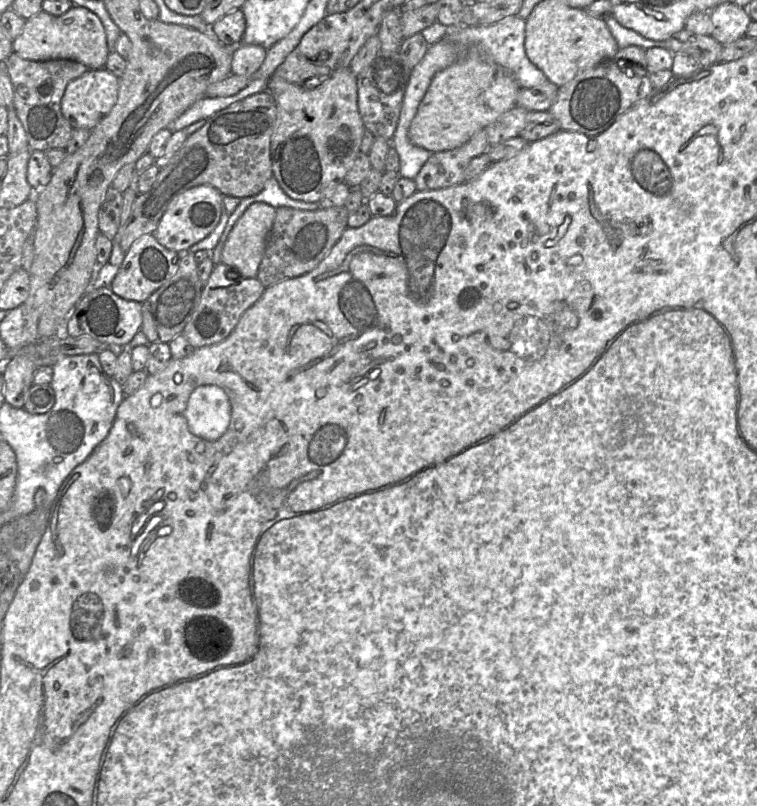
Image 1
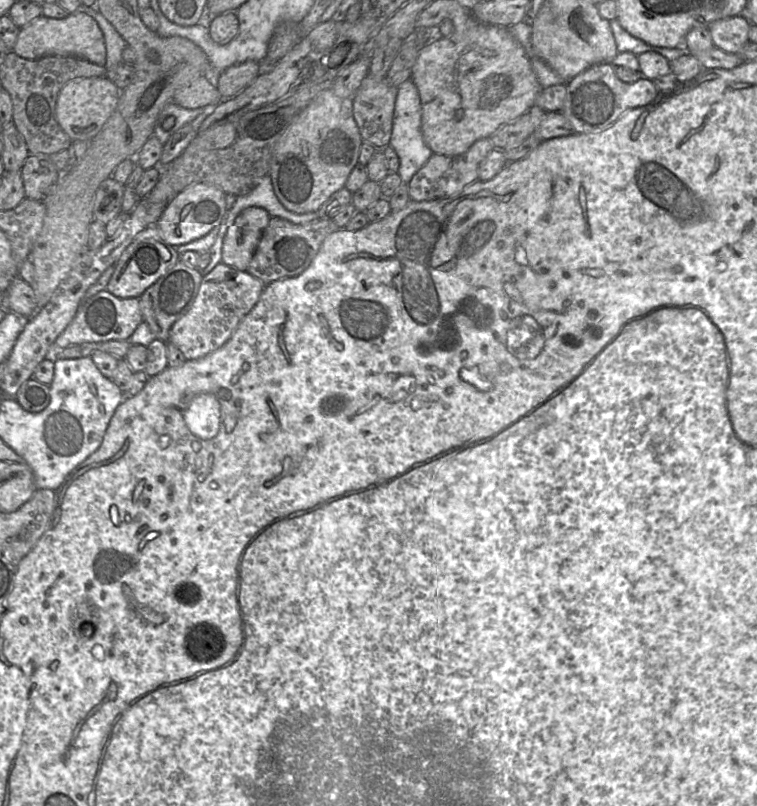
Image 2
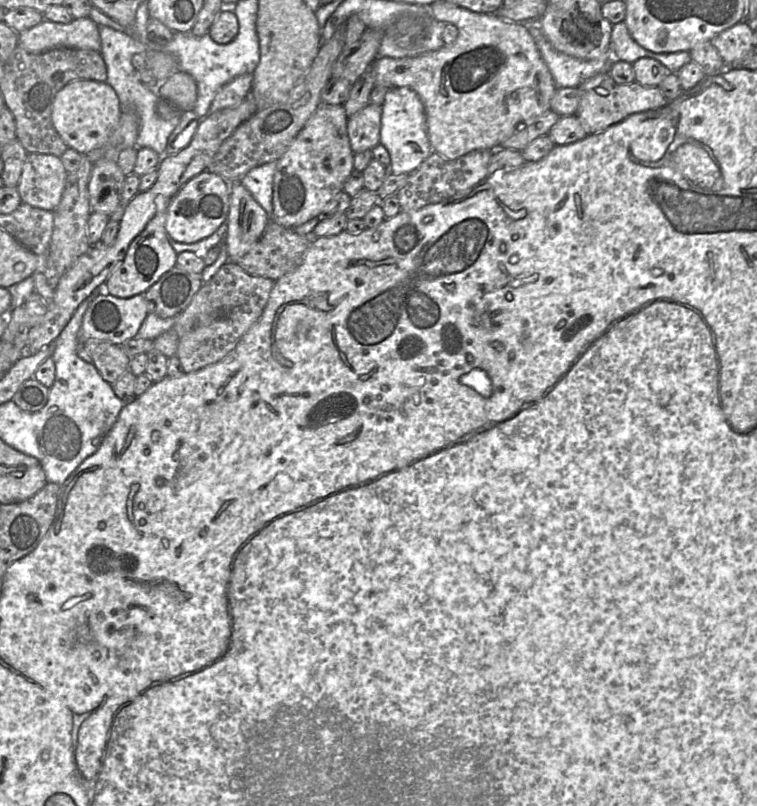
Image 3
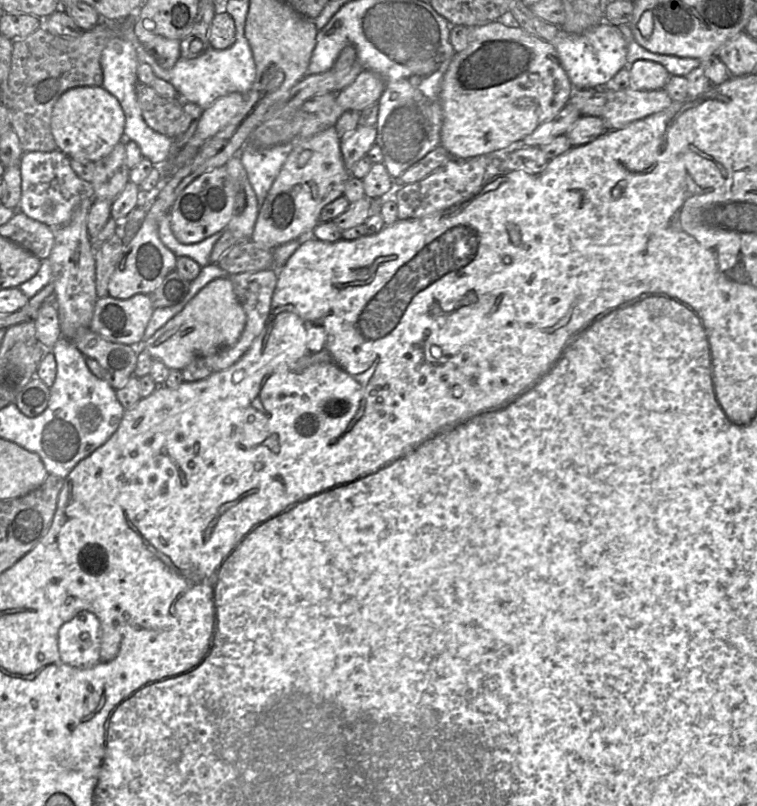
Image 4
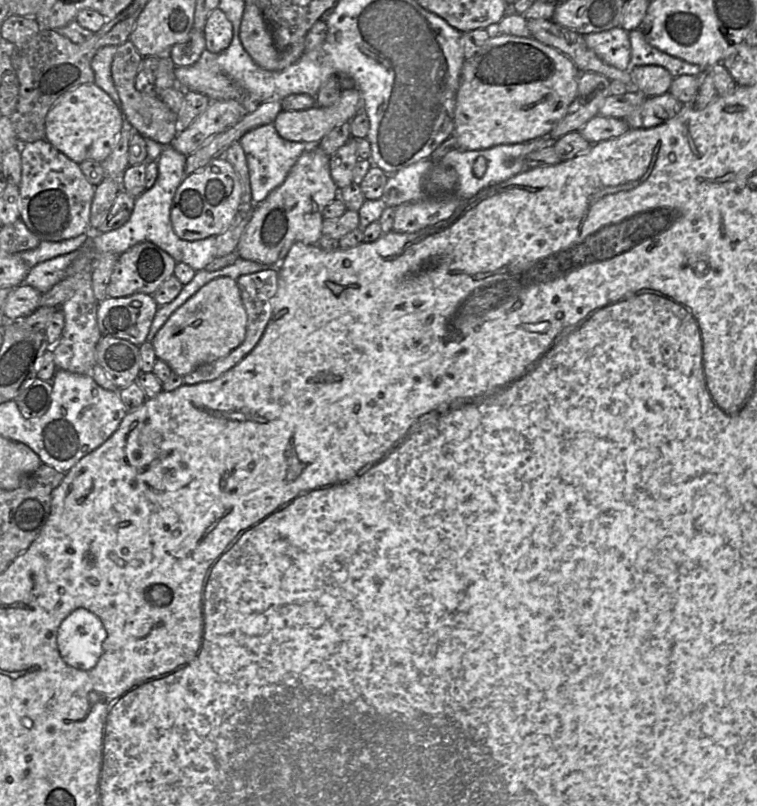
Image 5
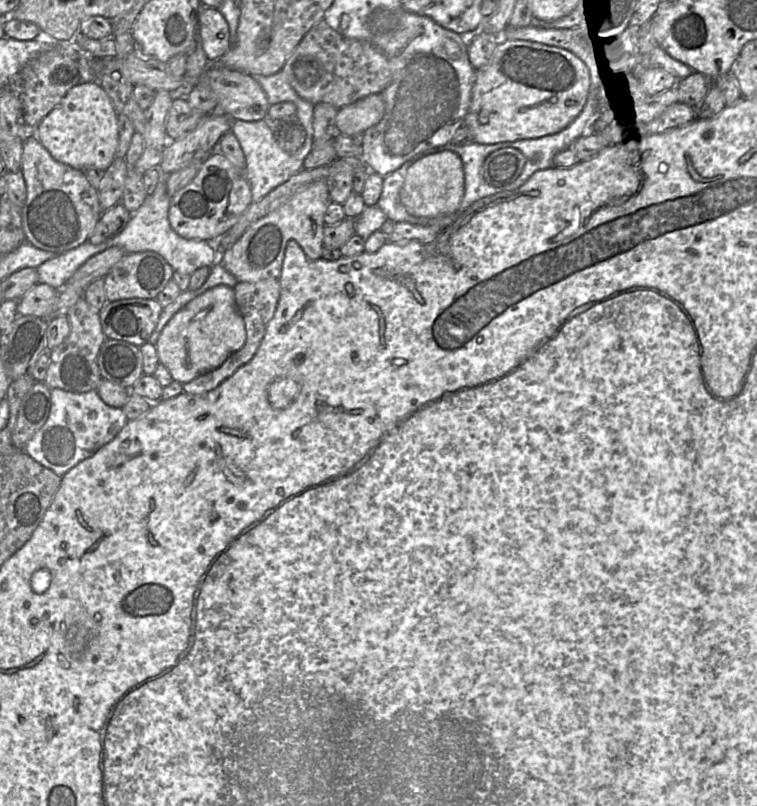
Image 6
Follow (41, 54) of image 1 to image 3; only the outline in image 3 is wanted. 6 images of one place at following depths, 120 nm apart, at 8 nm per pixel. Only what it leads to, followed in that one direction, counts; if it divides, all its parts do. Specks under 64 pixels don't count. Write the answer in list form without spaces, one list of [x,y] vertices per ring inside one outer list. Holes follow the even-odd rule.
[[[88,17],[62,24],[43,20],[37,26],[18,35],[18,43],[30,53],[42,53],[55,48],[95,50],[101,53],[98,25]]]

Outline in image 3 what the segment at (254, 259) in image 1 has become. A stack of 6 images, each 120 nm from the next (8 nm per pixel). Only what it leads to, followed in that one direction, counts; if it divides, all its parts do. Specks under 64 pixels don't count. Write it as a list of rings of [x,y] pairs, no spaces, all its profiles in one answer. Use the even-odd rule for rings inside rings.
[[[241,182],[230,183],[225,245],[229,261],[237,263],[263,235],[271,218]]]

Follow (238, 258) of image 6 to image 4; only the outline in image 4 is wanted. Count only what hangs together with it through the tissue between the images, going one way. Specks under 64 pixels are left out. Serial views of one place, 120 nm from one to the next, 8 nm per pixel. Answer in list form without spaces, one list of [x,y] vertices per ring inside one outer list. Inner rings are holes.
[[[335,127],[310,138],[296,139],[292,144],[292,151],[259,208],[250,241],[262,249],[275,249],[291,240],[311,237],[323,207],[344,196],[345,185],[352,177],[344,165],[341,138]]]

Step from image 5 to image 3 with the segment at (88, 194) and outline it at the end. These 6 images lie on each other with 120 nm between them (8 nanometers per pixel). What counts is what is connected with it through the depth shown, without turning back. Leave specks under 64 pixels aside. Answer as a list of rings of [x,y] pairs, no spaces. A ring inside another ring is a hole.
[[[28,154],[17,185],[21,202],[53,212],[61,201],[67,175],[60,157]]]

